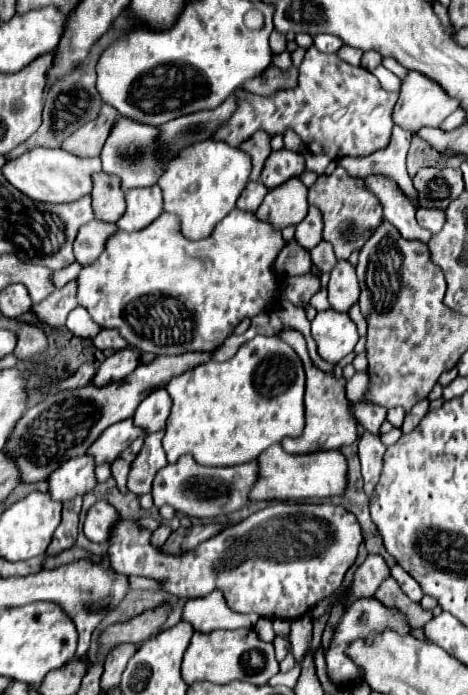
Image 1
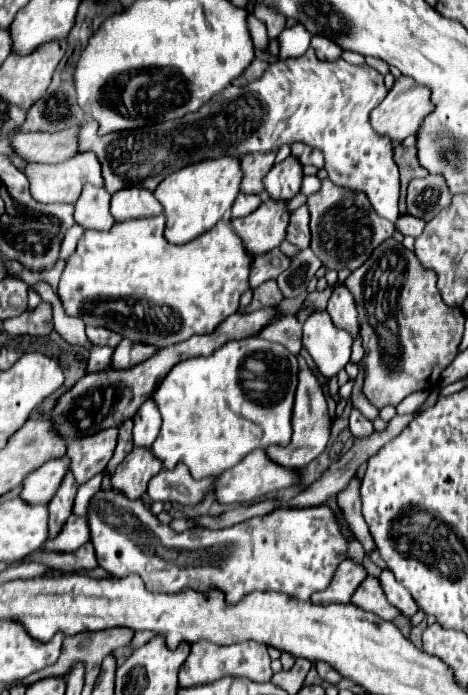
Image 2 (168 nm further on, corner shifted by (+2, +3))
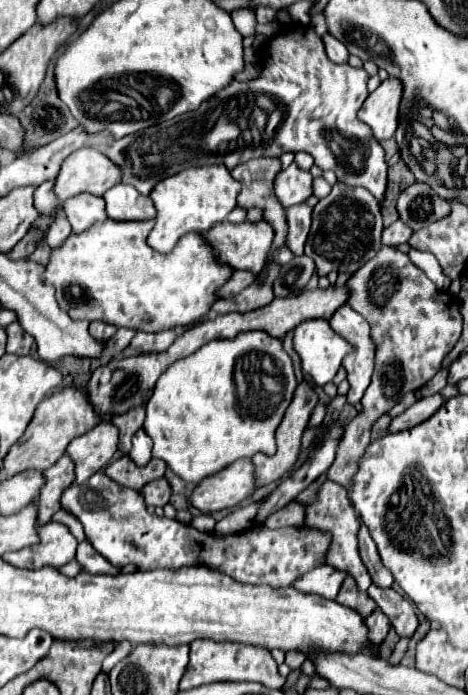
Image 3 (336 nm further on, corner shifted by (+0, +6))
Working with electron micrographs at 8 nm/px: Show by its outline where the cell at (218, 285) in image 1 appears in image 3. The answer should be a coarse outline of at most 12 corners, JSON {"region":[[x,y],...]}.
{"region":[[107,219],[49,255],[73,319],[159,333],[207,315],[233,271],[201,233],[147,245]]}

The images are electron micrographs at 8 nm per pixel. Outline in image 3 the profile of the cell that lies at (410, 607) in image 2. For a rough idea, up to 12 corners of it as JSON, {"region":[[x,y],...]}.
{"region":[[367,589],[399,637],[419,627],[413,605],[399,591]]}

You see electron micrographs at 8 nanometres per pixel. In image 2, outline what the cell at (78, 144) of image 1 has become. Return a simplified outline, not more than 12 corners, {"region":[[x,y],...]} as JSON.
{"region":[[15,132],[11,142],[27,162],[59,164],[73,158],[77,132]]}

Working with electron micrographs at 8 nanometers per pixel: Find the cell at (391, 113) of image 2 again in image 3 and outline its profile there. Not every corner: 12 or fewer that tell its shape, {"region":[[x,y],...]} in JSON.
{"region":[[387,77],[357,117],[377,141],[397,129],[401,83]]}

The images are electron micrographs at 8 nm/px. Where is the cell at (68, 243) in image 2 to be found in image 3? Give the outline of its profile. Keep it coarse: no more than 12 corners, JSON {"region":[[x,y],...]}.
{"region":[[63,215],[49,227],[45,241],[51,249],[71,235],[71,225]]}

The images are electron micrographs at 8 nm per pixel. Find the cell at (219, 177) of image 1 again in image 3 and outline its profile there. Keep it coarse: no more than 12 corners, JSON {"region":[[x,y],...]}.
{"region":[[225,165],[185,169],[149,195],[159,253],[237,205]]}

